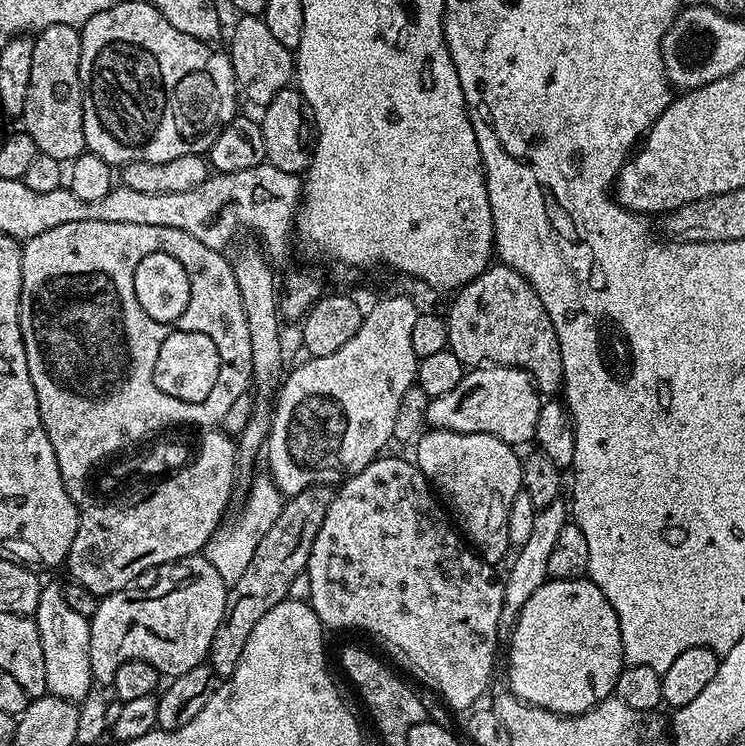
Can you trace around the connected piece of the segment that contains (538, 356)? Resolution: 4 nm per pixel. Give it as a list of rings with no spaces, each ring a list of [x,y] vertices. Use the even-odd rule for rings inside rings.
[[[493,263],[478,278],[464,285],[455,293],[452,305],[446,311],[448,322],[447,351],[462,362],[465,369],[473,368],[521,368],[527,372],[536,384],[536,391],[545,397],[552,398],[561,391],[564,383],[562,370],[562,350],[558,346],[558,334],[554,334],[554,322],[550,322],[550,314],[546,314],[546,306],[542,306],[542,298],[513,268],[505,264]]]

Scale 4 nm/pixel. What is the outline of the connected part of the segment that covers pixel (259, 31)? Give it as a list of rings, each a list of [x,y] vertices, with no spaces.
[[[241,15],[239,19],[232,28],[232,41],[226,45],[226,51],[234,66],[239,95],[243,99],[245,96],[252,104],[263,106],[293,83],[294,52],[293,49],[282,46],[282,42],[270,34],[270,26],[266,26],[260,16]]]

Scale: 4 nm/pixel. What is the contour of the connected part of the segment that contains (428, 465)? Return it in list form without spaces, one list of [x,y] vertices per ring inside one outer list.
[[[441,428],[428,430],[415,441],[416,456],[414,463],[420,473],[427,478],[429,485],[438,493],[439,499],[446,505],[455,527],[462,533],[463,539],[481,556],[486,563],[499,565],[504,556],[510,552],[508,542],[508,519],[510,506],[514,498],[522,490],[521,457],[516,457],[517,449],[513,445],[502,442],[490,434],[462,434],[447,432]]]

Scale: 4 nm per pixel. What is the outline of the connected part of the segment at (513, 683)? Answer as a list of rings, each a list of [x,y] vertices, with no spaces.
[[[587,578],[545,580],[542,587],[530,594],[530,602],[522,606],[510,639],[507,687],[512,695],[527,704],[557,712],[559,716],[581,716],[595,704],[609,699],[615,693],[618,674],[626,666],[618,614],[614,606],[606,602],[606,594],[602,594],[596,583]]]

